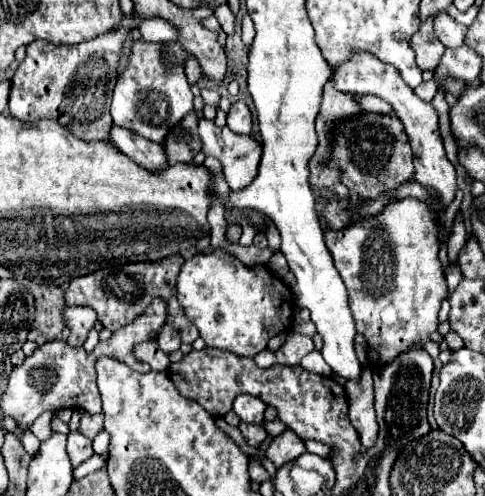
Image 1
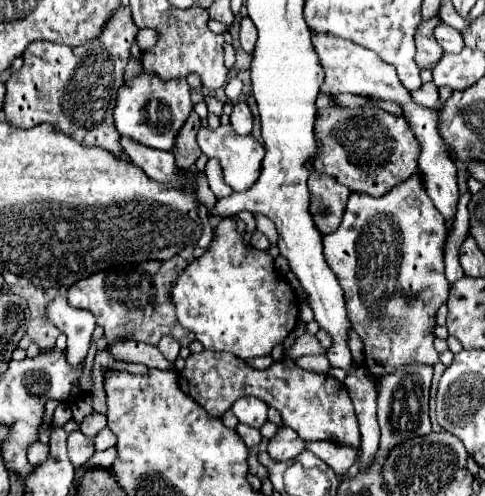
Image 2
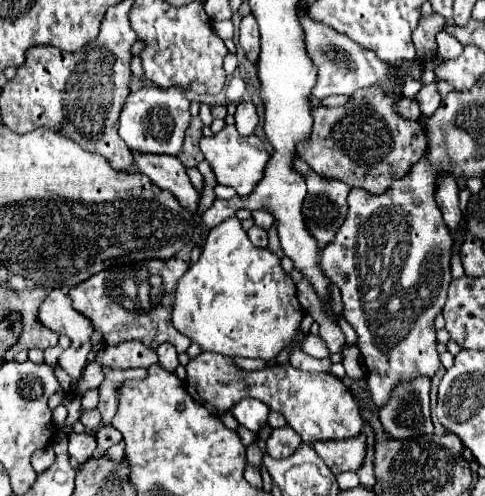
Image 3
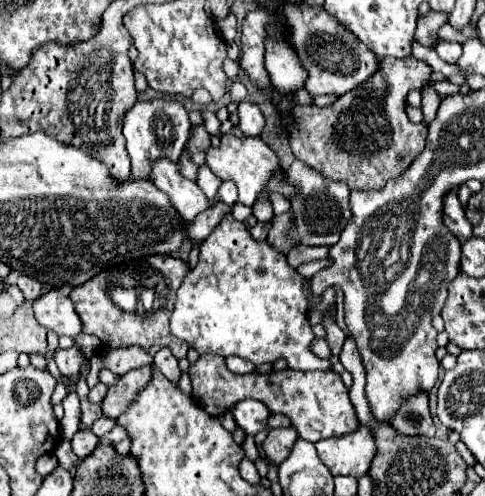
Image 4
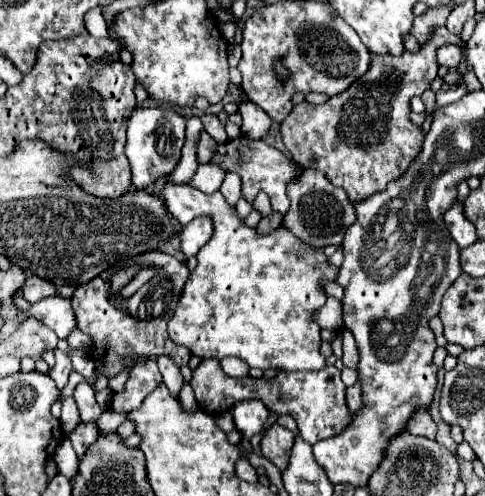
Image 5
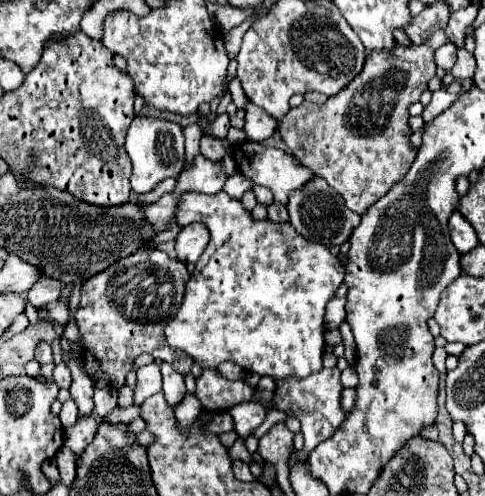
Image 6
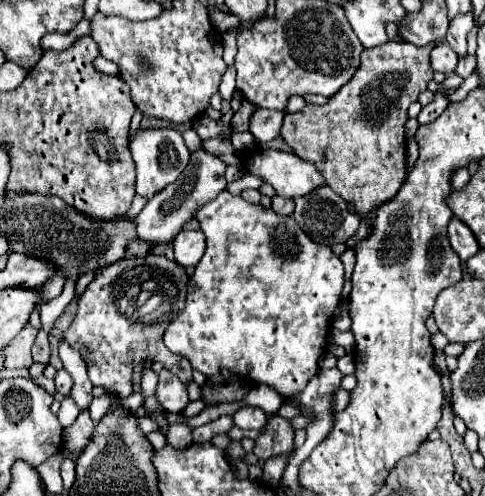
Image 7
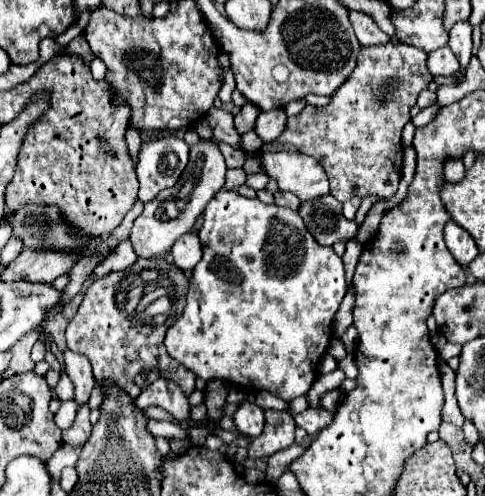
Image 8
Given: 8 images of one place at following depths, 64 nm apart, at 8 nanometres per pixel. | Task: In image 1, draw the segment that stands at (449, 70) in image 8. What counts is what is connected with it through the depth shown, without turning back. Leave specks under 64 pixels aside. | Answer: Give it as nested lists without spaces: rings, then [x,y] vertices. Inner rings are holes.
[[[438,12],[434,16],[434,30],[446,48],[458,48],[464,44],[466,26],[452,20],[452,16],[448,16],[448,12]]]

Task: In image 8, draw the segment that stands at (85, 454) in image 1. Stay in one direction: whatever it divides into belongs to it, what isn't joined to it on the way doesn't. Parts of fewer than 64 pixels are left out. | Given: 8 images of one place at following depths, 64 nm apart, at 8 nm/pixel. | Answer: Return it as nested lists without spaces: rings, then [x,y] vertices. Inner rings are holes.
[[[84,404],[78,408],[78,414],[76,414],[76,420],[74,424],[62,432],[62,438],[64,438],[64,444],[72,446],[72,448],[82,448],[92,432],[92,424],[90,424],[90,408]]]

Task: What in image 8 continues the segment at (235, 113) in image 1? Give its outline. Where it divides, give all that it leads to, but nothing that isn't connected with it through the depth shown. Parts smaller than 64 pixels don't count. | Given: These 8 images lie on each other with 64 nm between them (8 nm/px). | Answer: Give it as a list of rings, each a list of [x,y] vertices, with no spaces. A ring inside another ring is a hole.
[[[268,110],[268,112],[260,112],[256,118],[256,126],[254,132],[262,138],[262,142],[272,142],[276,140],[284,128],[286,128],[286,112],[284,110]]]

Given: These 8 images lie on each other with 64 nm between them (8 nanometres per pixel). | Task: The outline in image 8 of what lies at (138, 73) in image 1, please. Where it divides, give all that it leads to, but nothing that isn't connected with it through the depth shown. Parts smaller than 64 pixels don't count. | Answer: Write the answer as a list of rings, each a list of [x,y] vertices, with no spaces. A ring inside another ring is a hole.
[[[158,136],[140,144],[136,174],[140,182],[138,198],[150,202],[164,188],[180,178],[188,162],[188,146],[176,136]]]

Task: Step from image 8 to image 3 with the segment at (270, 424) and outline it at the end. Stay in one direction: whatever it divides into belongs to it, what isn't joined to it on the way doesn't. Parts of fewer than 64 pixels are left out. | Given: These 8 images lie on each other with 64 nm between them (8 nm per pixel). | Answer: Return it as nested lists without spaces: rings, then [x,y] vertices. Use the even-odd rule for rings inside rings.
[[[284,426],[272,430],[272,436],[266,440],[266,452],[272,458],[288,458],[300,448],[300,444],[300,436],[290,426]]]

